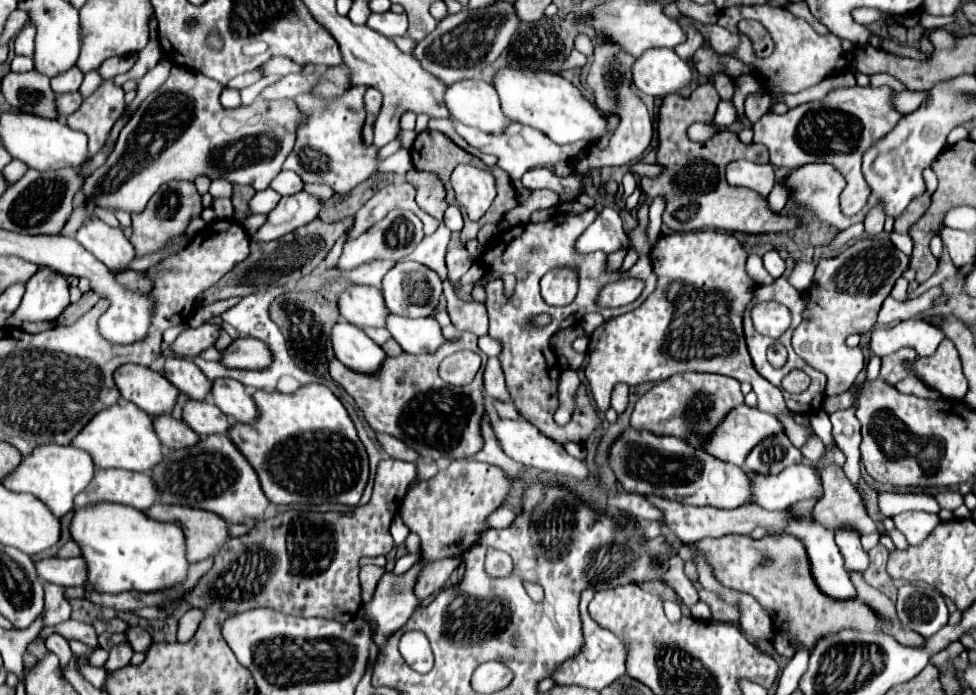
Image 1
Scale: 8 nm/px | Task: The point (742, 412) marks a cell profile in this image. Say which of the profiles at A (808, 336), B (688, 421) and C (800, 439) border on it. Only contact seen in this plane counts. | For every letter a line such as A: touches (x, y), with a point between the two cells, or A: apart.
A: apart
B: touches (720, 423)
C: touches (781, 423)

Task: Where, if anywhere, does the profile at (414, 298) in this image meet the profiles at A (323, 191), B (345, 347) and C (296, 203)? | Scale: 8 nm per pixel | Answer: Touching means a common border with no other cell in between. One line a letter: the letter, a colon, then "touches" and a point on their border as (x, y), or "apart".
A: apart
B: apart
C: apart

